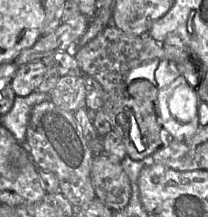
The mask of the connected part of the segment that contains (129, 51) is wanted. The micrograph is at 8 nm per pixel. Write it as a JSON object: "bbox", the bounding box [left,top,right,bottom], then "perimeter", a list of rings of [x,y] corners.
{"bbox":[72,24,170,161],"perimeter":[[[110,24],[87,44],[74,49],[72,55],[78,65],[77,72],[93,77],[101,85],[103,89],[102,110],[108,117],[111,129],[122,139],[127,155],[131,159],[143,161],[145,158],[151,157],[159,148],[168,144],[166,139],[170,135],[168,135],[169,133],[166,130],[162,129],[161,119],[159,117],[157,87],[145,79],[136,79],[128,86],[125,83],[125,77],[131,69],[147,61],[164,59],[164,44],[160,45],[148,33],[140,36],[129,35]]]}

